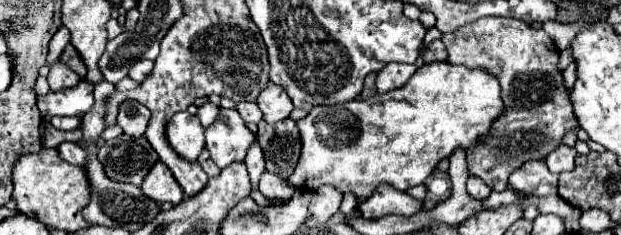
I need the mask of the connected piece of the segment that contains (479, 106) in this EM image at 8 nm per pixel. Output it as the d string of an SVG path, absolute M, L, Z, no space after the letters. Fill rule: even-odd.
M448 62L424 64L416 70L410 82L388 94L376 94L366 100L352 100L334 106L316 106L306 118L298 120L302 154L296 170L288 178L294 188L316 190L324 184L334 186L342 194L350 192L358 198L368 198L372 190L386 182L396 190L408 190L424 184L442 158L448 158L454 148L472 146L478 136L486 134L492 120L500 114L500 84L486 70L470 70L466 66L452 66Z

